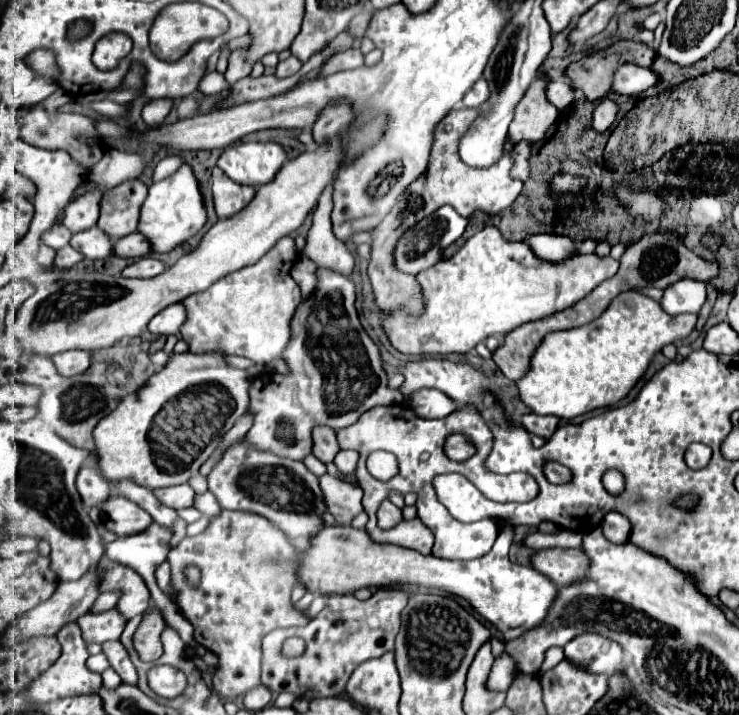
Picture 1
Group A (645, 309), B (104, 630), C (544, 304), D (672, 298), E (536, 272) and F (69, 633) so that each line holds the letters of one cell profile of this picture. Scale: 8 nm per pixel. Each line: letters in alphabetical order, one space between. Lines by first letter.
A
B
C E
D
F

